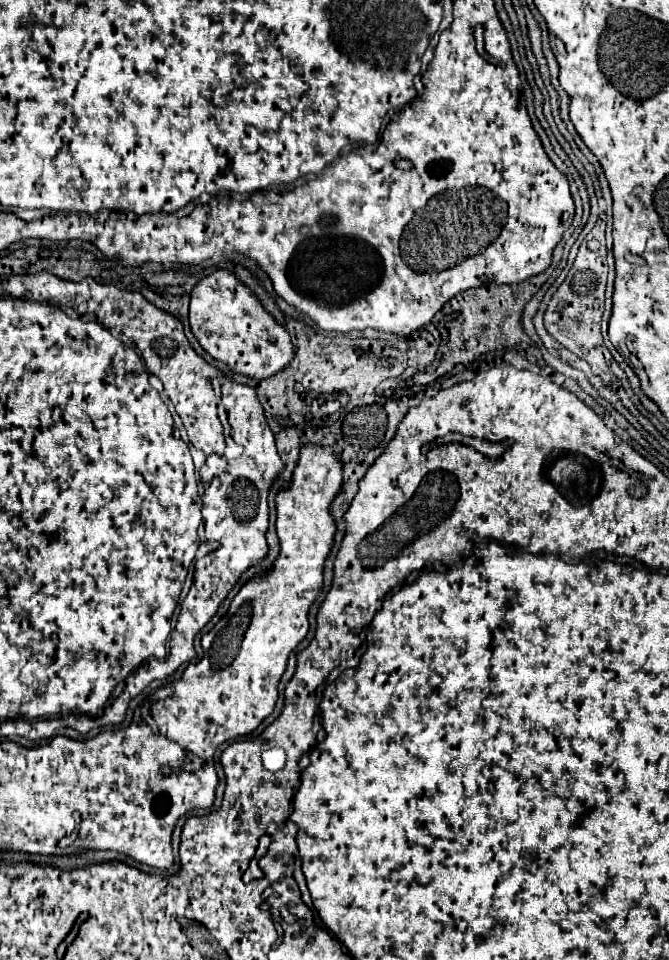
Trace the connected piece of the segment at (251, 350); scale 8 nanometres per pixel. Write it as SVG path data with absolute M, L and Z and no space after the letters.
M216 270L192 288L190 328L210 356L226 362L234 372L256 380L276 374L294 358L288 332L266 312L256 294L228 270Z

